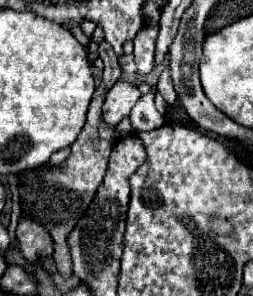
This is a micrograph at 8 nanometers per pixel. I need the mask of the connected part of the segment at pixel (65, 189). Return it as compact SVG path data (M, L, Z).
M106 40L100 42L98 54L104 62L104 74L102 74L102 82L94 92L94 98L90 102L90 110L88 110L88 120L86 126L82 128L80 136L76 138L76 142L70 146L72 154L66 162L62 162L56 168L34 168L34 170L26 170L22 174L18 174L18 202L20 202L20 210L24 214L28 214L28 218L34 218L40 226L44 226L44 230L50 232L50 238L54 240L54 262L58 266L58 272L62 276L72 276L72 262L70 262L70 252L68 252L68 244L66 238L72 232L72 228L76 226L76 222L82 218L82 214L86 212L90 200L94 198L104 172L106 172L106 164L108 164L108 156L112 152L114 146L114 136L116 136L116 128L104 124L102 118L102 106L106 100L106 94L110 90L110 86L120 80L122 72L120 66L116 62L116 54L110 48L110 44Z

